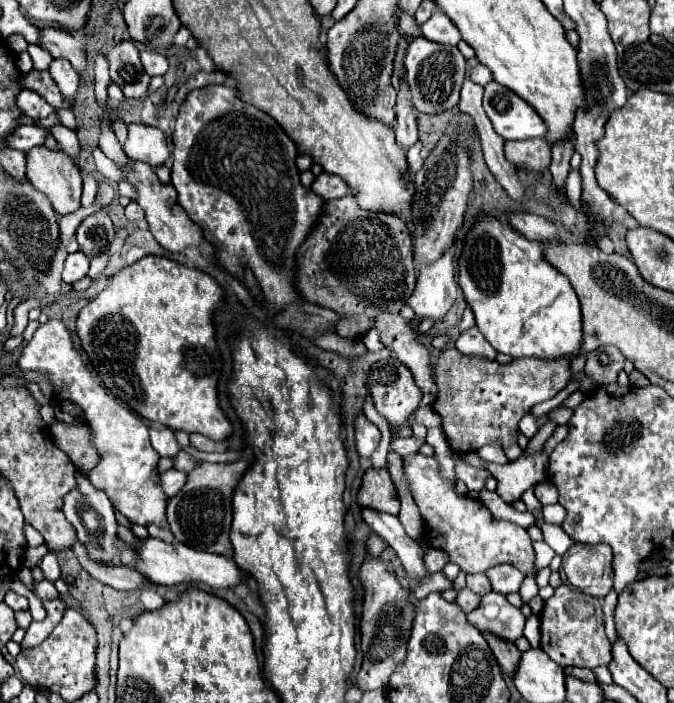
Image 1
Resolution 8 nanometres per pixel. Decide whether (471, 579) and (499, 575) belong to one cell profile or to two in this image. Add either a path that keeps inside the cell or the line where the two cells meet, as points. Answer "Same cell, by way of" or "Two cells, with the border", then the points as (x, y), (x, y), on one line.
Two cells, with the border (486, 573), (488, 580), (491, 582), (492, 591)

